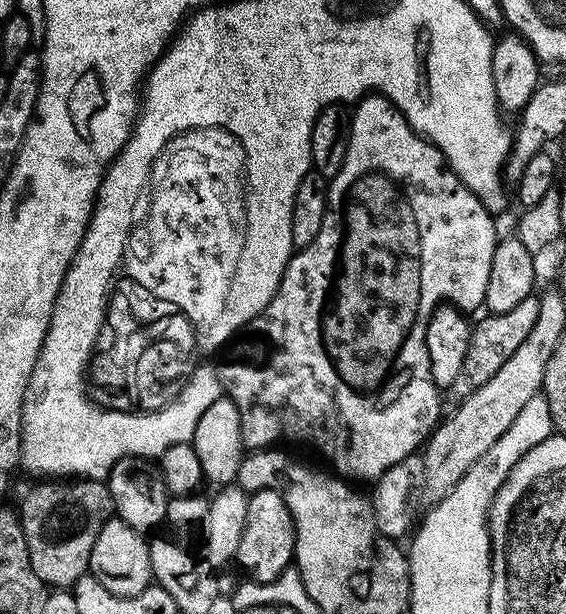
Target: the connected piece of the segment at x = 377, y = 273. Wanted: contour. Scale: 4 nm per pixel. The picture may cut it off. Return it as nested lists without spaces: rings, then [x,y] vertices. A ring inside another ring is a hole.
[[[368,93],[354,104],[351,111],[351,132],[349,133],[349,149],[345,149],[345,161],[341,165],[341,169],[336,173],[334,179],[330,180],[327,188],[327,212],[325,213],[325,221],[321,225],[321,233],[317,233],[317,237],[308,247],[300,247],[292,254],[287,267],[283,271],[281,277],[281,285],[277,285],[277,293],[273,297],[273,301],[269,301],[269,305],[265,305],[265,309],[261,313],[257,313],[257,317],[253,317],[253,321],[249,321],[243,326],[243,330],[231,340],[226,348],[227,356],[220,361],[217,366],[217,374],[219,383],[223,386],[226,398],[231,399],[241,413],[241,433],[243,434],[243,446],[247,449],[271,449],[276,446],[278,439],[288,439],[291,443],[308,443],[311,447],[316,447],[329,462],[330,466],[342,478],[348,481],[356,481],[355,479],[371,479],[370,481],[378,481],[389,469],[393,469],[393,465],[397,465],[401,461],[405,461],[405,457],[416,454],[431,438],[431,432],[439,426],[441,422],[441,414],[439,415],[439,395],[441,389],[433,381],[433,373],[431,372],[431,362],[429,361],[429,349],[427,348],[427,324],[431,322],[431,314],[435,312],[436,307],[444,303],[453,307],[458,307],[464,313],[475,311],[478,307],[484,306],[483,298],[485,297],[485,289],[489,289],[489,273],[493,265],[493,253],[497,242],[497,234],[495,235],[495,219],[496,216],[487,210],[487,207],[480,201],[474,193],[468,189],[461,181],[461,177],[457,177],[457,173],[447,163],[447,158],[439,152],[439,148],[429,139],[424,139],[422,135],[417,134],[413,128],[407,124],[407,119],[399,112],[399,108],[395,107],[391,102],[378,93]]]

